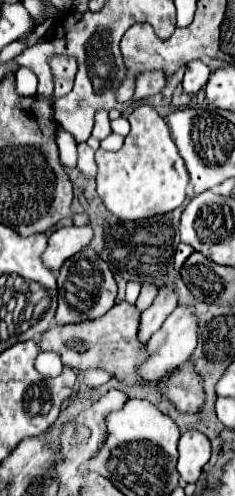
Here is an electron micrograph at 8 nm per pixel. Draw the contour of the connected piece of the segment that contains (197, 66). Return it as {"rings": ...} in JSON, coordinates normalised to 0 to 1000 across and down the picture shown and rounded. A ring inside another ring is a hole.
{"rings":[[[809,123],[791,131],[791,147],[783,147],[783,163],[774,163],[783,188],[800,188],[800,192],[843,188],[885,167],[885,155],[894,155],[885,131],[868,131],[860,123]]]}

